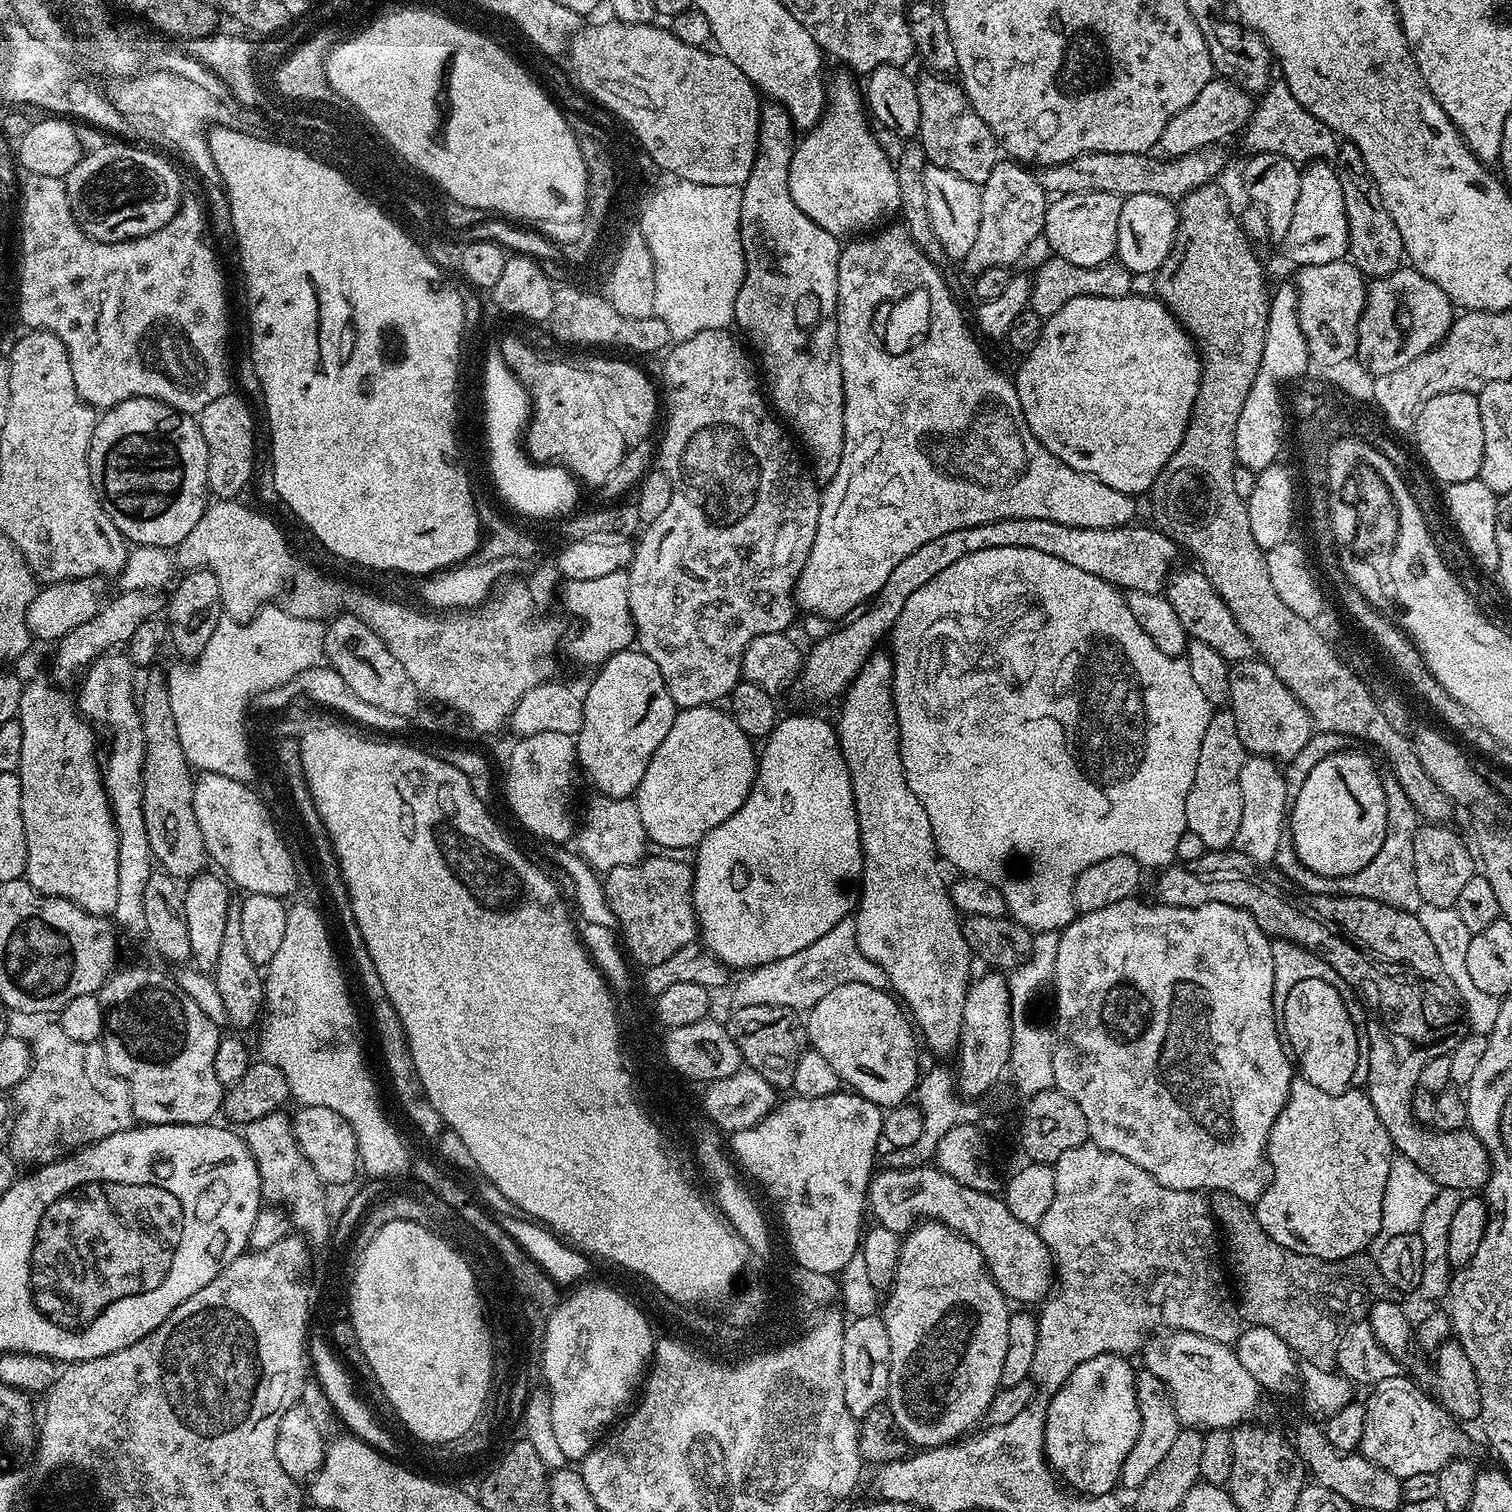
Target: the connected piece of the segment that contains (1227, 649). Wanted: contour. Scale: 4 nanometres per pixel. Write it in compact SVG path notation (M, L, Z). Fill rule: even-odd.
M1189 566L1181 572L1173 571L1168 578L1166 595L1170 606L1174 606L1174 614L1178 614L1178 622L1182 622L1189 638L1218 650L1218 654L1222 654L1222 658L1229 662L1253 659L1254 649L1250 638L1246 638L1234 614L1230 614L1230 606L1222 602L1218 590L1214 590L1214 586L1210 586L1208 579L1195 567Z

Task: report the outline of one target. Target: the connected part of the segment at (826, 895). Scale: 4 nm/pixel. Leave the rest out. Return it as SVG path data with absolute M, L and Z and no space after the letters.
M788 716L777 723L776 728L763 741L764 749L758 752L756 780L752 784L746 802L722 826L714 826L710 834L706 834L694 849L694 871L692 874L692 901L696 907L698 932L702 943L708 951L718 957L729 968L751 970L761 968L763 964L773 964L782 958L790 958L790 954L798 954L798 950L806 950L810 942L818 942L822 934L834 930L838 922L849 919L854 912L854 893L858 888L864 870L864 851L860 841L860 817L854 806L854 790L850 786L850 770L842 758L840 739L836 737L836 729L827 724L820 716Z

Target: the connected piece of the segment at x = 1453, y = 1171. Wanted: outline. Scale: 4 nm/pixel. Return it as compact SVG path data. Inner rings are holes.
M1415 1120L1416 1128L1398 1128L1398 1146L1395 1151L1414 1162L1423 1173L1441 1188L1456 1188L1461 1194L1480 1190L1492 1177L1492 1153L1471 1134L1434 1134L1431 1127Z

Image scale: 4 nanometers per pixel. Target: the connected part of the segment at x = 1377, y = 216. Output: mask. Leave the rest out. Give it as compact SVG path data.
M1351 142L1341 143L1334 159L1334 167L1338 182L1341 183L1346 222L1349 224L1347 259L1366 278L1388 276L1391 272L1398 271L1406 260L1402 234L1398 226L1394 226L1394 218L1390 218L1382 202L1358 146Z

